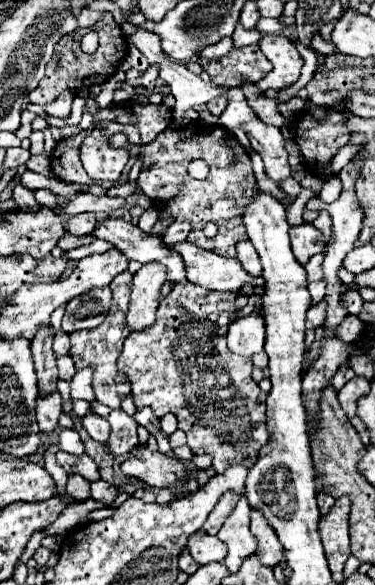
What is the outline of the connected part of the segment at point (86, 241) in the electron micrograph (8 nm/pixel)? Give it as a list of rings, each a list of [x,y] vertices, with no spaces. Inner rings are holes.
[[[64,233],[64,237],[58,241],[58,247],[60,247],[62,251],[70,251],[70,249],[76,249],[76,247],[80,247],[80,245],[90,245],[94,239],[96,239],[96,237],[92,237],[92,235],[74,237],[74,235]]]

